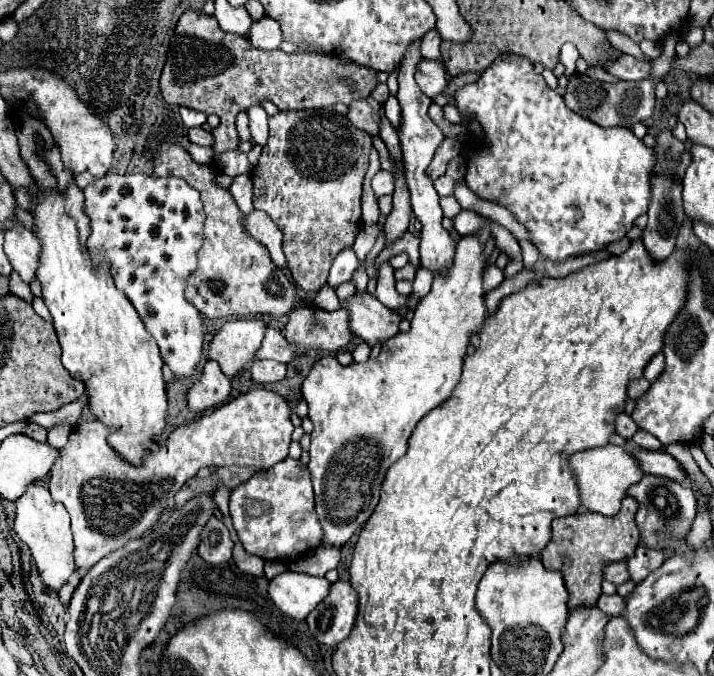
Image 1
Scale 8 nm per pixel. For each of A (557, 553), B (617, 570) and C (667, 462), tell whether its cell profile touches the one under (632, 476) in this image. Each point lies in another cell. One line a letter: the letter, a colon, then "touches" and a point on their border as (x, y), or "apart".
A: touches (609, 515)
B: apart
C: touches (636, 461)

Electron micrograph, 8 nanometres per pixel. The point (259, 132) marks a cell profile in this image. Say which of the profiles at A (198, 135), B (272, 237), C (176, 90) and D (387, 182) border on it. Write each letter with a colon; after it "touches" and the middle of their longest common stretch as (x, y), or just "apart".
A: apart
B: apart
C: touches (251, 105)
D: apart

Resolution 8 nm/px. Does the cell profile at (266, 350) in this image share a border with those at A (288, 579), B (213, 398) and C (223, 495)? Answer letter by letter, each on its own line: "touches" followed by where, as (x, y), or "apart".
A: apart
B: apart
C: apart

